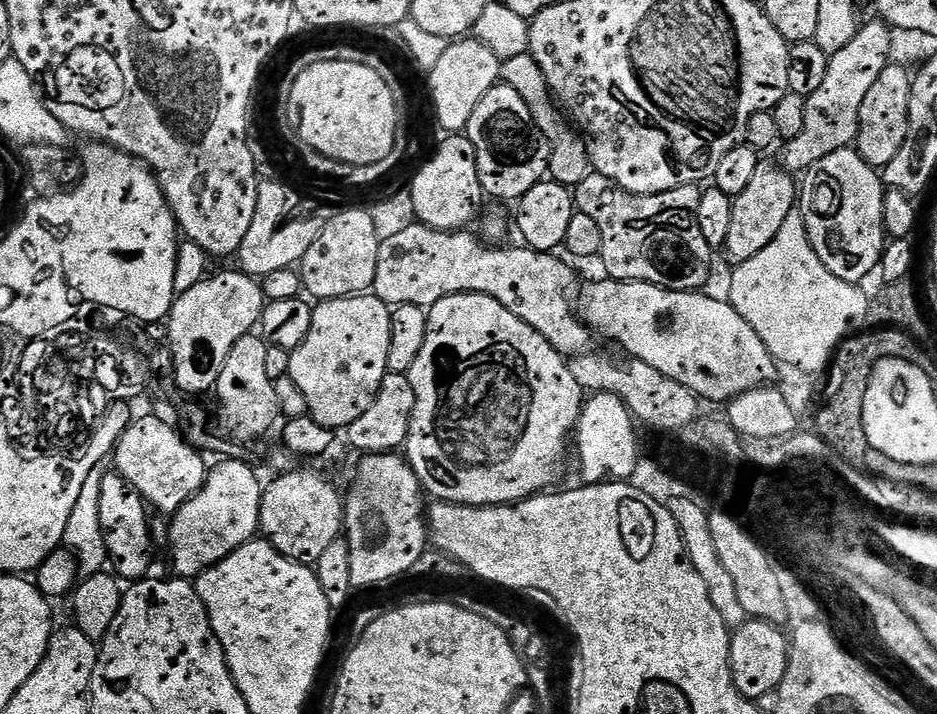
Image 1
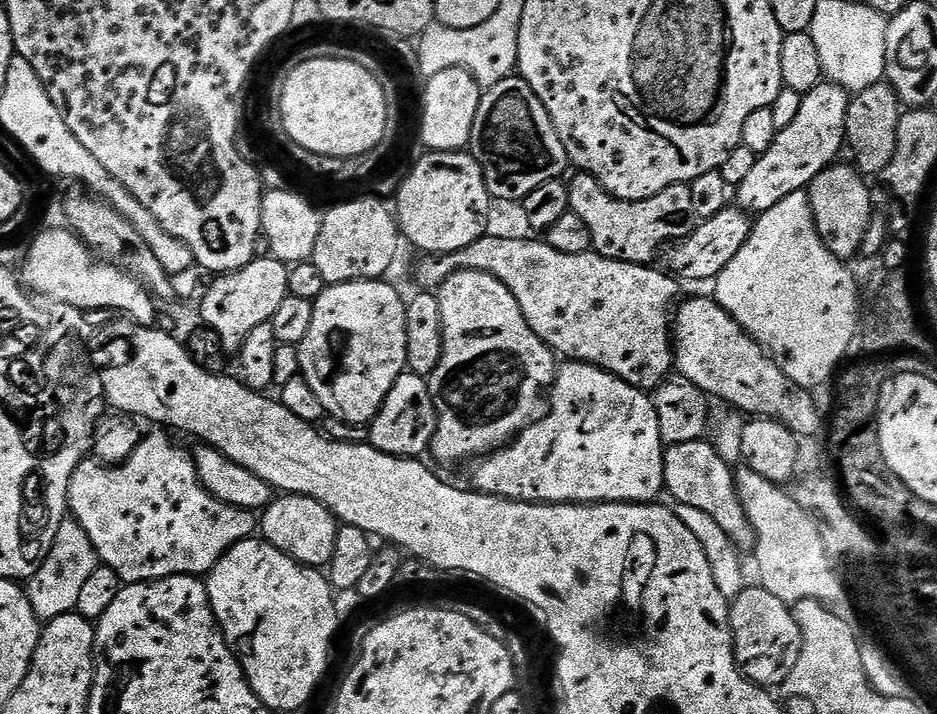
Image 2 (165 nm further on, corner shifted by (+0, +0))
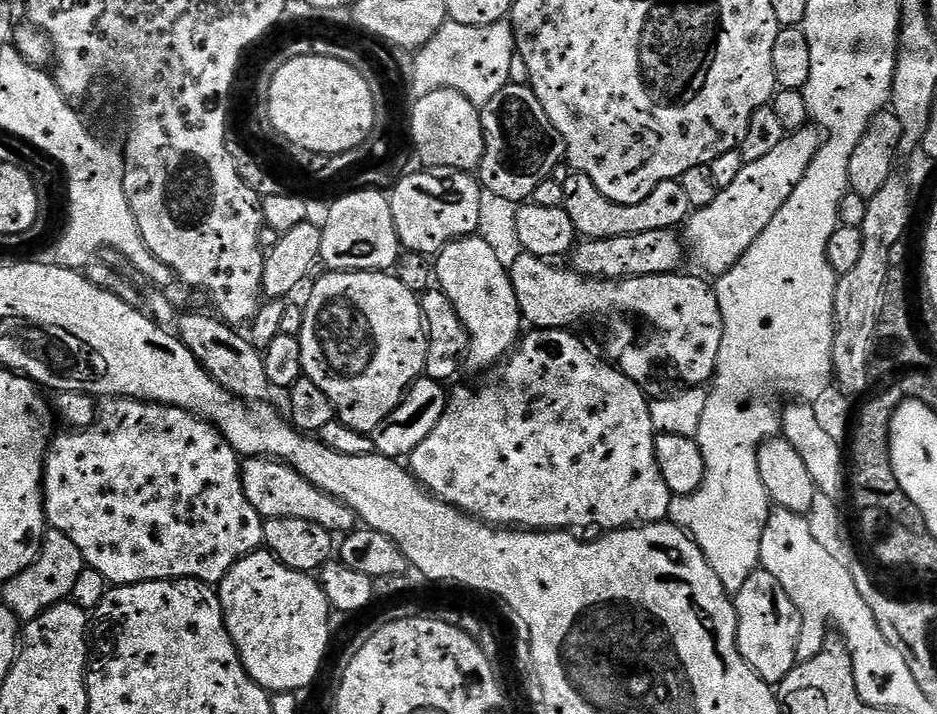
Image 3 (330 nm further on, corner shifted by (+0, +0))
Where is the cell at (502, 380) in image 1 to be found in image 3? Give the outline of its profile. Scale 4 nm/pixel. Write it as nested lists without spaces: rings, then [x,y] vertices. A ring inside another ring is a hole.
[[[481,235],[467,236],[461,240],[450,242],[434,257],[434,280],[439,291],[450,298],[454,310],[462,318],[462,322],[468,331],[468,354],[466,357],[467,367],[480,372],[483,368],[495,369],[515,349],[521,335],[522,317],[518,298],[514,294],[512,277],[509,269],[499,261],[495,253],[496,244],[491,240],[485,240]]]

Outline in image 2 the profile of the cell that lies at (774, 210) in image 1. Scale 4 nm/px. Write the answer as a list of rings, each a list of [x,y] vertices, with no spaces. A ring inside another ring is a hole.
[[[729,206],[722,210],[722,214],[714,214],[714,218],[699,221],[686,239],[679,241],[663,253],[663,267],[677,281],[684,280],[708,280],[715,281],[716,275],[726,266],[730,266],[730,258],[742,250],[746,238],[752,232],[753,221],[749,213],[740,211],[739,207]]]

